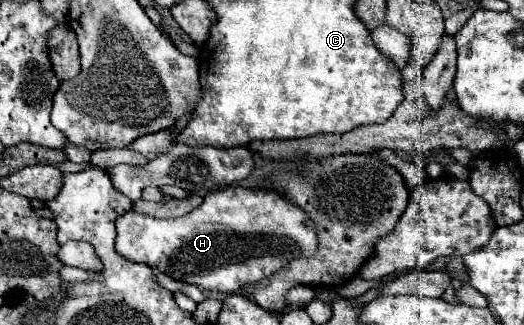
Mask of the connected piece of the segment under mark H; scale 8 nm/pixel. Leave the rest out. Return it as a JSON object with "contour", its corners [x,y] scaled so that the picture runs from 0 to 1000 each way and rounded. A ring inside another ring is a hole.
{"contour":[[[429,578],[395,597],[380,640],[345,671],[300,677],[242,652],[219,689],[227,788],[300,825],[330,862],[368,874],[387,898],[448,905],[456,886],[517,849],[552,800],[594,788],[605,763],[590,665],[517,585]]]}

